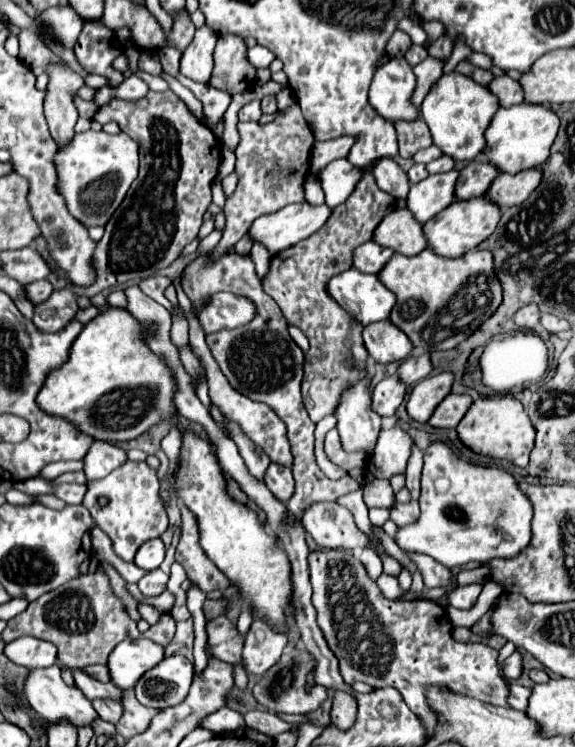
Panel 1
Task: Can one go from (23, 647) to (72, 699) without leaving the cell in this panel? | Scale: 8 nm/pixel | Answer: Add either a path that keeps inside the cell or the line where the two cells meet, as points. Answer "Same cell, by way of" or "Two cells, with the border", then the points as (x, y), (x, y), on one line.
Two cells, with the border (30, 671), (39, 668), (48, 668), (53, 666), (53, 664), (58, 663)

